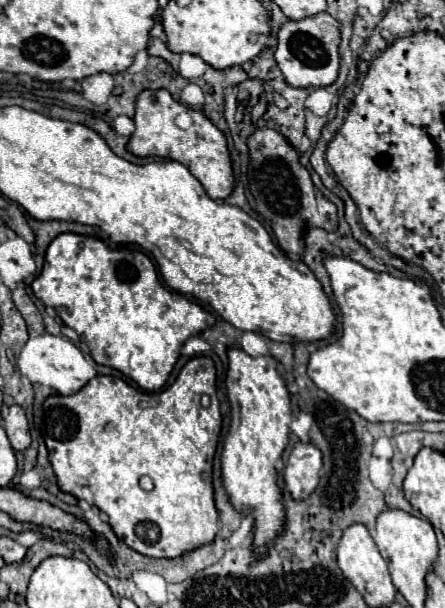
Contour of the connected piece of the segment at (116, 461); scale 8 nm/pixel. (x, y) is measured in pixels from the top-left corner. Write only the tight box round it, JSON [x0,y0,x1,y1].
[44,356,220,558]

